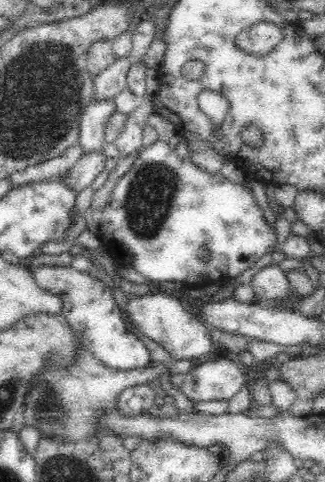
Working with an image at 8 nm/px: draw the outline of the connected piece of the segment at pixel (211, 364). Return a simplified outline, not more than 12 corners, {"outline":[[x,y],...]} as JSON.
{"outline":[[234,357],[201,363],[171,383],[195,402],[231,400],[248,372]]}

